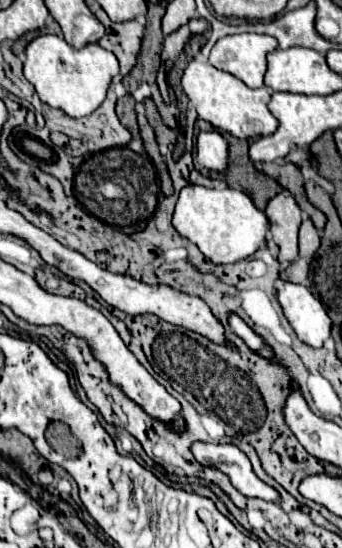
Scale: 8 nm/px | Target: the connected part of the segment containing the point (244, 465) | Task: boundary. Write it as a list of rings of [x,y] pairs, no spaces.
[[[193,443],[191,451],[195,459],[211,469],[225,473],[233,487],[237,487],[247,497],[259,497],[265,501],[277,501],[279,495],[273,487],[265,485],[251,469],[249,459],[235,445],[211,445],[211,443]]]

